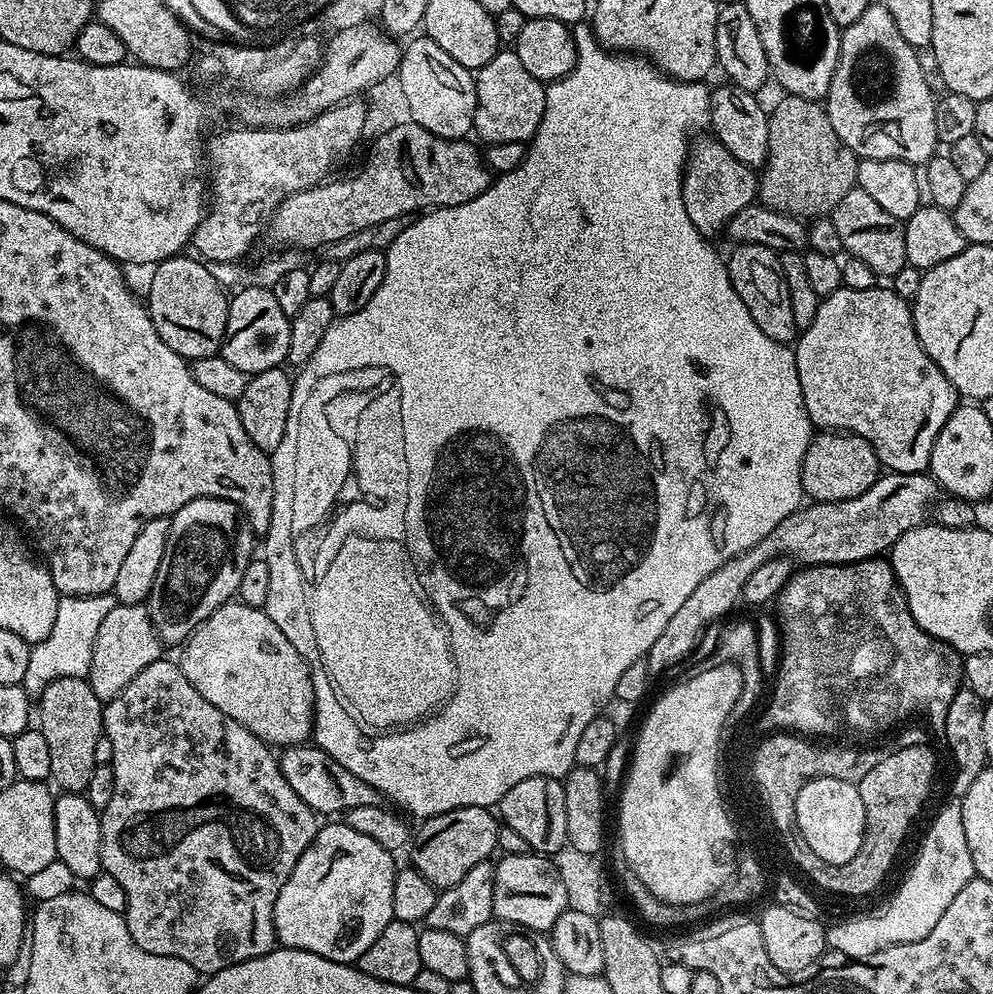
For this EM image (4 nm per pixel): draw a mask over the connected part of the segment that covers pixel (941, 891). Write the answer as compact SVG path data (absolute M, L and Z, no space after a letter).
M952 798L949 801L949 804L933 818L932 825L920 844L920 853L912 864L912 873L901 882L900 889L881 908L876 908L873 912L864 912L861 916L848 916L845 920L838 921L833 928L827 929L826 944L831 951L833 948L834 951L841 952L844 955L841 957L849 961L863 962L867 956L878 954L878 950L886 950L895 944L918 942L926 938L926 934L930 934L934 926L938 926L938 918L946 914L950 902L954 902L954 897L962 891L962 886L966 886L966 882L970 882L976 876L974 862L970 858L970 846L966 846L966 830L962 830L960 800Z

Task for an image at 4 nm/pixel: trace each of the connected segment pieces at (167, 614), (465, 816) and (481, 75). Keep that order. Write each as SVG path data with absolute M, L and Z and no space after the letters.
M198 498L182 505L171 517L170 538L166 538L166 554L162 554L162 566L158 566L158 574L154 578L154 590L149 594L146 607L148 617L158 634L161 645L183 645L214 610L229 603L238 593L238 582L242 582L242 574L246 566L254 559L252 540L254 533L244 511L234 502L218 498Z
M462 806L454 810L446 810L446 814L429 816L424 824L414 832L414 839L410 844L412 852L411 867L426 878L438 890L443 890L462 882L474 866L485 863L491 852L497 851L496 843L501 825L495 811L479 808L478 806Z
M514 50L497 52L486 66L474 76L476 82L476 109L472 127L485 145L502 142L527 142L538 130L546 106L545 85L529 74Z

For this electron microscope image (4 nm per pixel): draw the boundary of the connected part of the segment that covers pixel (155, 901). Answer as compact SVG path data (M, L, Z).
M167 658L150 662L142 674L138 674L114 699L103 705L103 735L110 738L114 745L111 766L114 770L114 798L110 798L110 806L100 812L100 829L102 830L102 846L100 847L100 866L111 874L124 891L124 911L122 913L126 926L130 930L130 938L142 946L142 950L150 950L150 954L162 954L170 958L182 958L182 962L190 962L197 974L211 974L218 970L226 970L226 966L234 966L238 962L246 962L250 958L266 955L277 947L274 930L274 902L278 902L278 894L282 886L286 886L286 878L294 870L298 858L314 842L318 831L317 813L312 811L298 794L286 782L280 769L277 753L264 741L258 739L246 726L234 722L218 706L213 706L190 686L190 678L182 674L179 663L172 664Z

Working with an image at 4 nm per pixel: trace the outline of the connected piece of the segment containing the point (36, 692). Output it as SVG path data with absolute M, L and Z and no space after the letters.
M103 592L97 596L61 596L58 614L54 618L54 630L46 634L42 642L32 645L30 662L26 666L26 678L22 685L29 697L39 698L47 684L58 678L87 677L90 662L94 658L94 642L98 638L98 626L117 603L115 595Z

